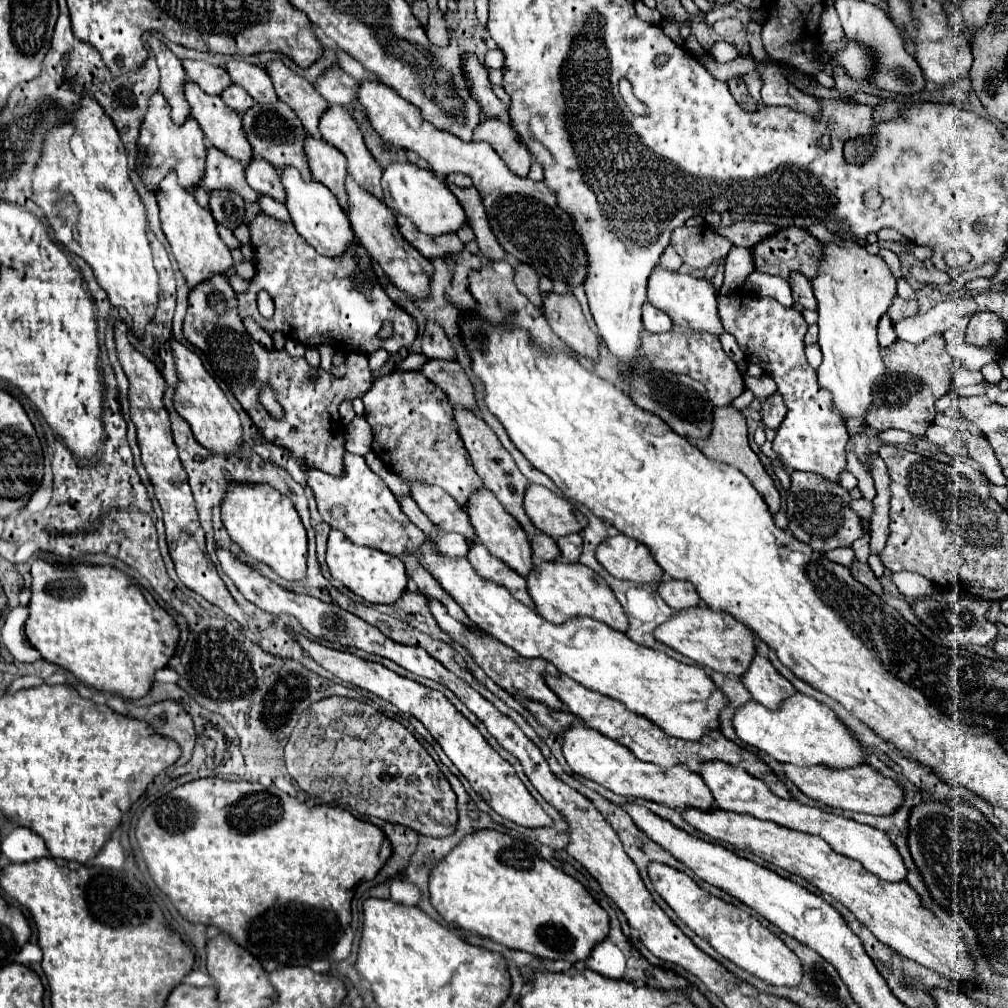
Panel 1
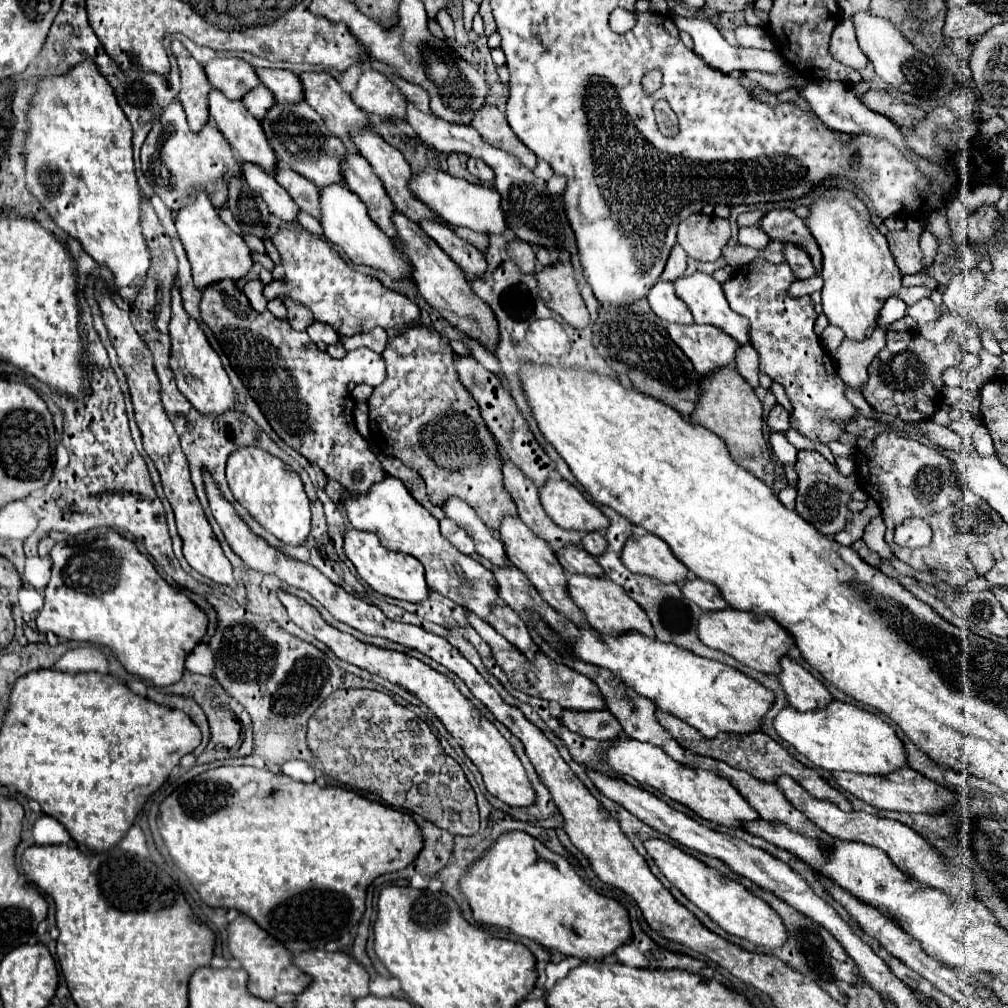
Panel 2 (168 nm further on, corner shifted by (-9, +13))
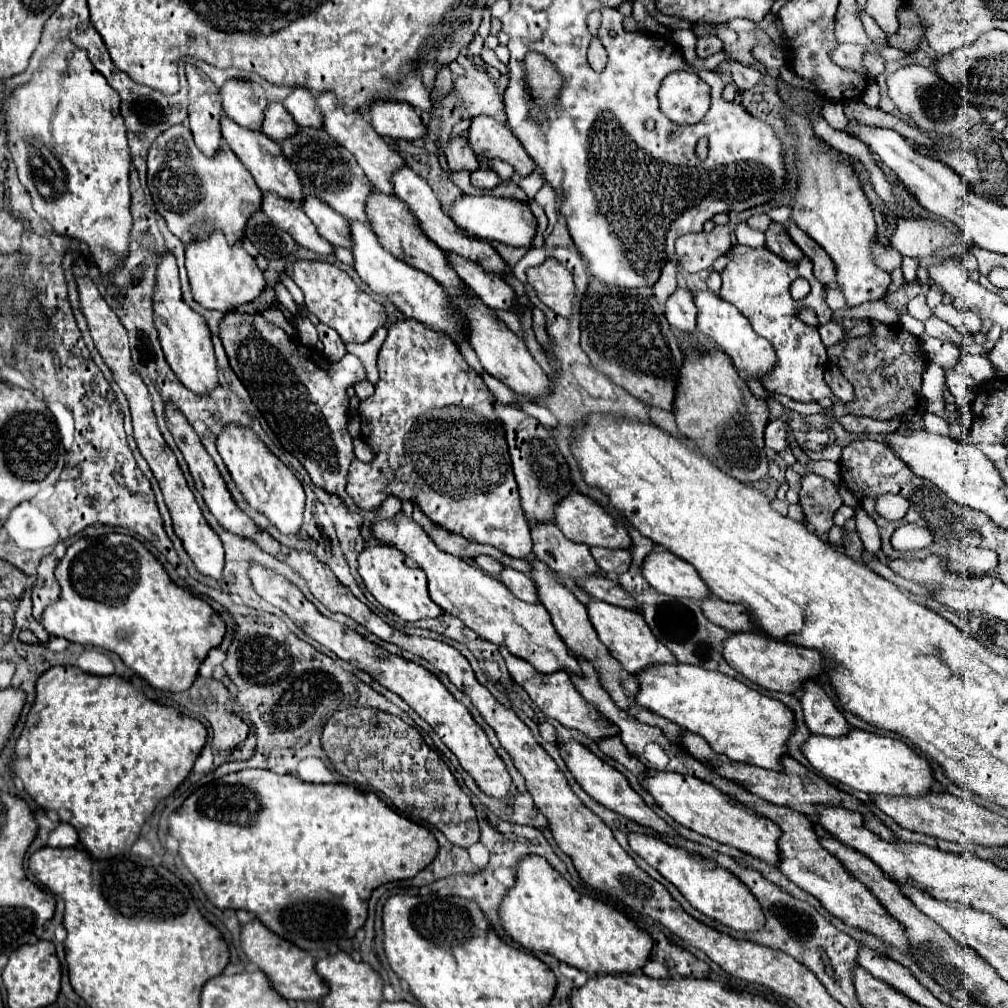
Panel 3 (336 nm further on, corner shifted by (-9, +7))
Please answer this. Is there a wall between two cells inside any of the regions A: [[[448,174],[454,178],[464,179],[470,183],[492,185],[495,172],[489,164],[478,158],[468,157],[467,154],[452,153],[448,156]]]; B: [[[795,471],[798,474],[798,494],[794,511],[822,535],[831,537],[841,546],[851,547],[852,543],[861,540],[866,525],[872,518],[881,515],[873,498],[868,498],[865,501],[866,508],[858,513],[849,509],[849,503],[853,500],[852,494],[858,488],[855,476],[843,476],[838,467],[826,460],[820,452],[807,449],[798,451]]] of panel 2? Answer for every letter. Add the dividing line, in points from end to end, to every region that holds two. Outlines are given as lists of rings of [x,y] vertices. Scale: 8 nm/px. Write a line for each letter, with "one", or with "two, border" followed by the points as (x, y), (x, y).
A: two, border (468, 157), (466, 169), (480, 183)
B: two, border (853, 513), (845, 525), (831, 537)

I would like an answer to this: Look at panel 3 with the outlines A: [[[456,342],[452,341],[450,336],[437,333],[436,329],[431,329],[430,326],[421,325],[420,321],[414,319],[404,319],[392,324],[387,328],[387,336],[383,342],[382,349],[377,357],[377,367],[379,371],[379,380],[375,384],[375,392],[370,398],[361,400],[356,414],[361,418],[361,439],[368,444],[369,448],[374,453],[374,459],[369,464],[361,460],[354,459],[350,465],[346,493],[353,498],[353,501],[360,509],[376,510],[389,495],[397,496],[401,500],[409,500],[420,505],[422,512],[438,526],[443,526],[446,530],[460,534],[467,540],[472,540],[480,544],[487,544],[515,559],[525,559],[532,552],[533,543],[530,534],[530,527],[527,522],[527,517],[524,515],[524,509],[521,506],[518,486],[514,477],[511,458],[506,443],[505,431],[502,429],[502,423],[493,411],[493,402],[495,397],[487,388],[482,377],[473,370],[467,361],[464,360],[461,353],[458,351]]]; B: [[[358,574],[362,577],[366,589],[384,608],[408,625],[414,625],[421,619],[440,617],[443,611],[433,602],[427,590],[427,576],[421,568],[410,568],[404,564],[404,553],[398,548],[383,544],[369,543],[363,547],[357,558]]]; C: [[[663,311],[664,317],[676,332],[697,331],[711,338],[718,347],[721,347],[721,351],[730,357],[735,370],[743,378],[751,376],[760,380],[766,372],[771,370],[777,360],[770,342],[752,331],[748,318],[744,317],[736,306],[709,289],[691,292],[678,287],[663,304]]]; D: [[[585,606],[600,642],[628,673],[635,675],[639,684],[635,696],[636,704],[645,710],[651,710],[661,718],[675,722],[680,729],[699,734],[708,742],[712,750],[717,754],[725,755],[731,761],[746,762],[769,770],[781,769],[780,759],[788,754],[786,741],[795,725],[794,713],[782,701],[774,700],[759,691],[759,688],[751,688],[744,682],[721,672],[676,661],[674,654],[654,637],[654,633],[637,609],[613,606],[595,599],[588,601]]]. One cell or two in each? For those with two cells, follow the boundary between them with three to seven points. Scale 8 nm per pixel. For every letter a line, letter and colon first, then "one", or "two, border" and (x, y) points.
A: one
B: one
C: two, border (692, 292), (693, 303), (696, 309), (697, 330)
D: two, border (677, 661), (649, 664), (641, 667), (634, 674)

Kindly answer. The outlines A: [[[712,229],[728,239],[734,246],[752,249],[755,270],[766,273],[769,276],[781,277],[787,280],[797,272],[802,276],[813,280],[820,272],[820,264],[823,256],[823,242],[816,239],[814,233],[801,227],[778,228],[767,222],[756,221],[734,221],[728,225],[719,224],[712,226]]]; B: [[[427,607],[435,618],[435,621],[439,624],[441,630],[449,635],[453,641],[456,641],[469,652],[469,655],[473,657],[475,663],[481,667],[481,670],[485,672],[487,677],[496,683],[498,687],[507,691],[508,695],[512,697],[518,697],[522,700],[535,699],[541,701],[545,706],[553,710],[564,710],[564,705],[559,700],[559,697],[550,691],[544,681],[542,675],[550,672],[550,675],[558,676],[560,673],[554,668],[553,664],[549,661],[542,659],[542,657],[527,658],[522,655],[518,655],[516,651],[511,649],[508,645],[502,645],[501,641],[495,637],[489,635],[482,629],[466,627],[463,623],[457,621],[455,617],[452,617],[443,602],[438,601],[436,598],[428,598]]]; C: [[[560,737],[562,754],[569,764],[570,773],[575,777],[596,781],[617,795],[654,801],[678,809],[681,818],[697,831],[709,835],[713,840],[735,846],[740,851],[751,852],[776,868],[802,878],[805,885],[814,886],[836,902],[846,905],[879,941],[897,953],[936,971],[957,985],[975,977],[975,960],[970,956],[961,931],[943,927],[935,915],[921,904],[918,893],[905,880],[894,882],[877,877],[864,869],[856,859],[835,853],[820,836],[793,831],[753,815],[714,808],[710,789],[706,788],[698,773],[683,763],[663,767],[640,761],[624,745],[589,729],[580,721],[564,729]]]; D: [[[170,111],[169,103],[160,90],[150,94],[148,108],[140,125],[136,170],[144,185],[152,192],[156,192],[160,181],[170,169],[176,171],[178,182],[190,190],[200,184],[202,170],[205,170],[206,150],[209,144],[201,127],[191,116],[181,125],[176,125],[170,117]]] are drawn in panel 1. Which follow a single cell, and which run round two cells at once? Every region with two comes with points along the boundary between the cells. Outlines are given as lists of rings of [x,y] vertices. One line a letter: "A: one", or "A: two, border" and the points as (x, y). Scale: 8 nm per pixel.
A: two, border (778, 229), (762, 237), (752, 248)
B: one
C: two, border (713, 807), (706, 810), (694, 806), (679, 809)
D: one

